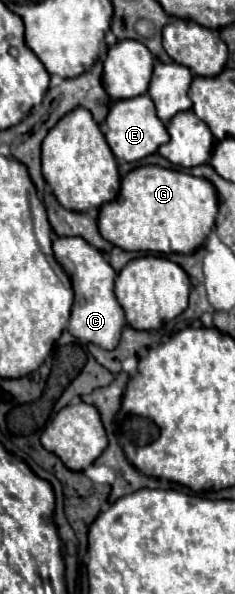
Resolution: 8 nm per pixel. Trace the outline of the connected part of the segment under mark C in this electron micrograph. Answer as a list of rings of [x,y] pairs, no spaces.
[[[81,236],[55,238],[53,252],[57,262],[63,266],[63,270],[71,278],[73,290],[75,290],[75,302],[69,318],[69,332],[81,342],[91,342],[103,350],[113,350],[125,326],[125,310],[121,308],[121,304],[115,300],[115,294],[113,294],[115,270],[105,260],[101,250],[85,242]]]

